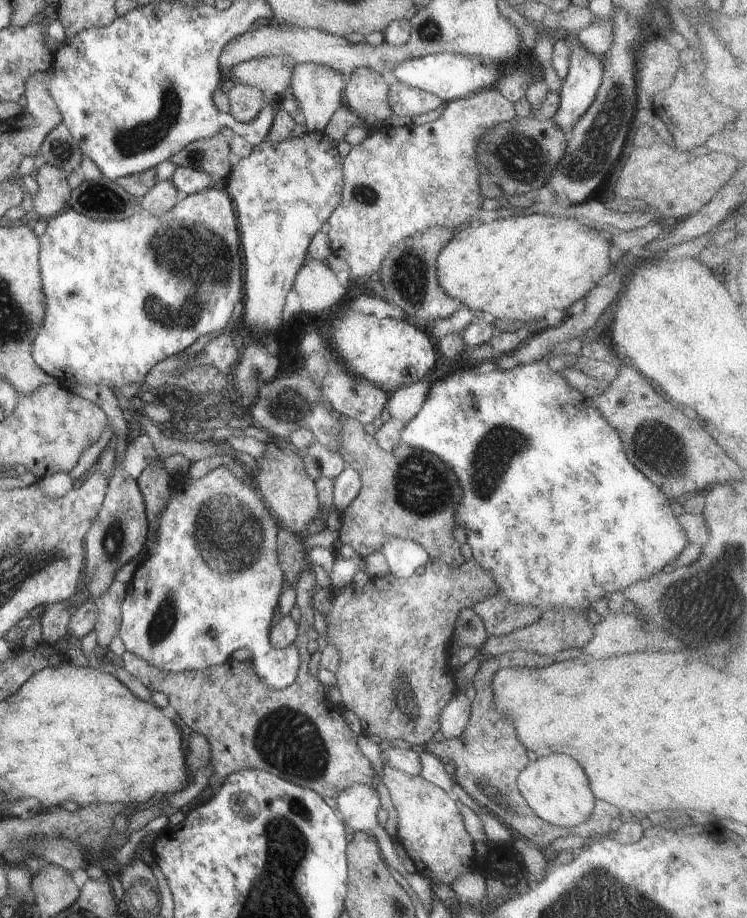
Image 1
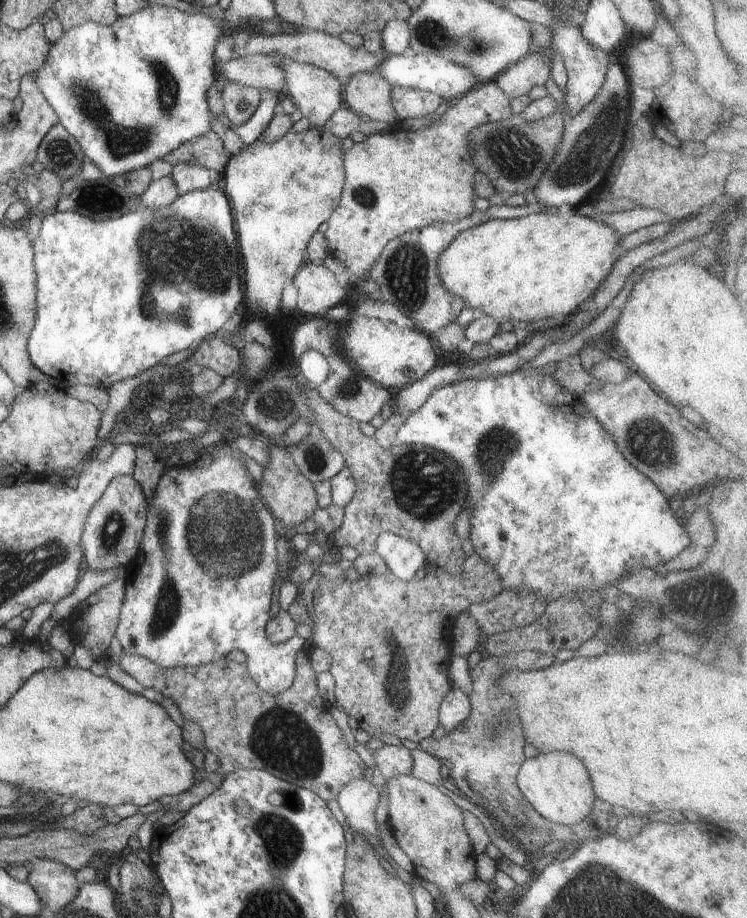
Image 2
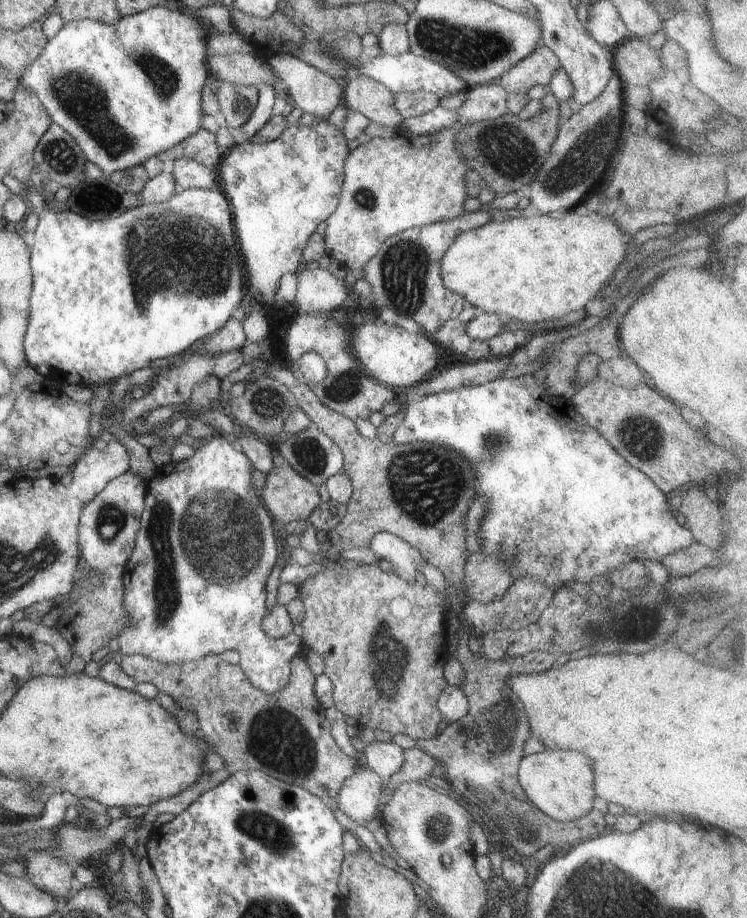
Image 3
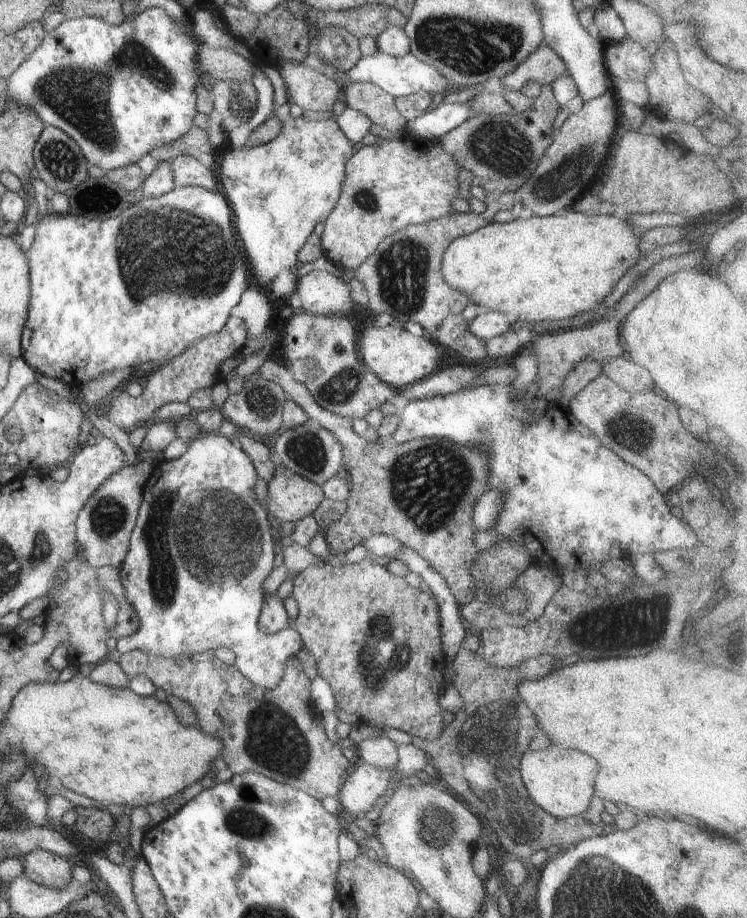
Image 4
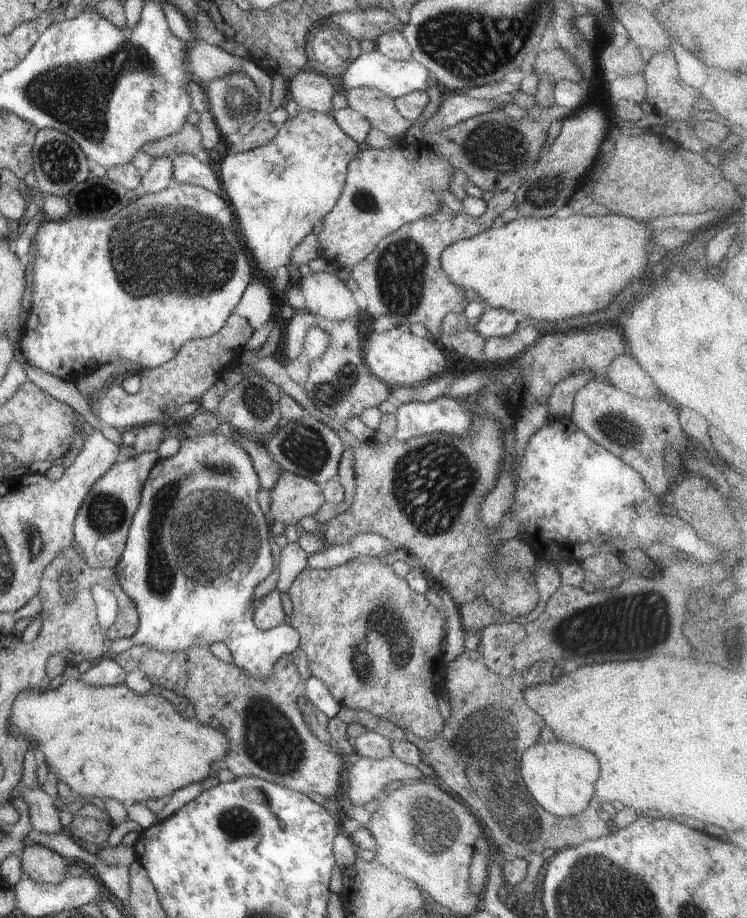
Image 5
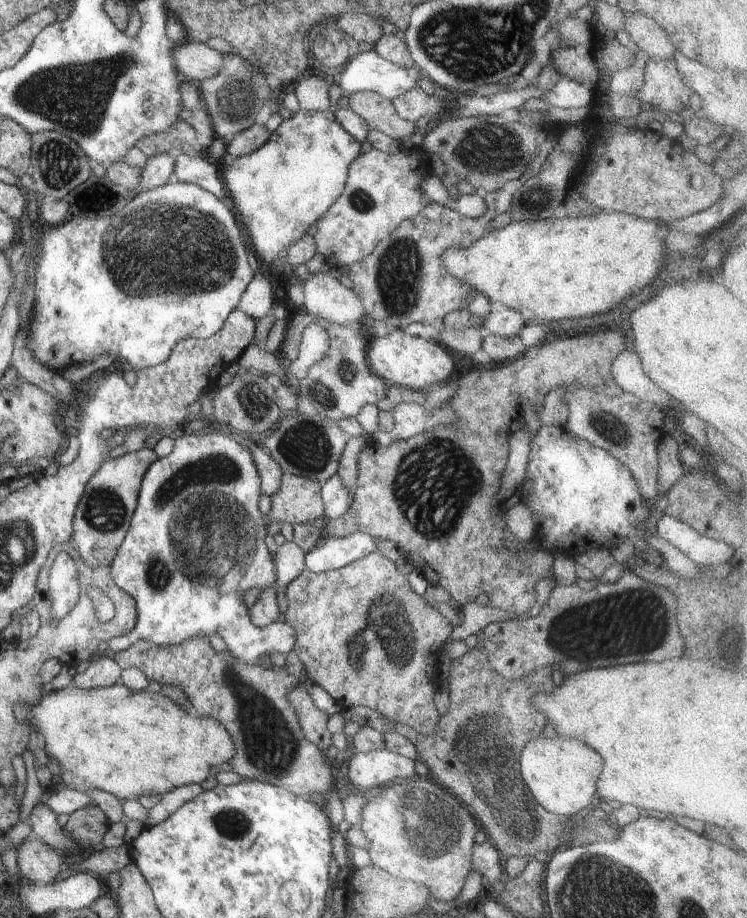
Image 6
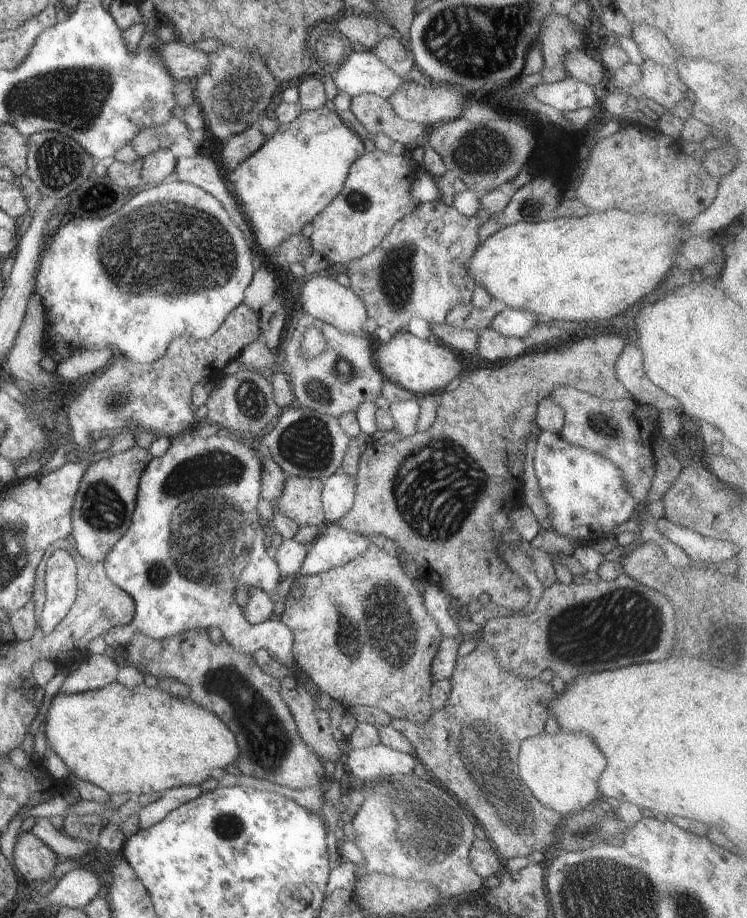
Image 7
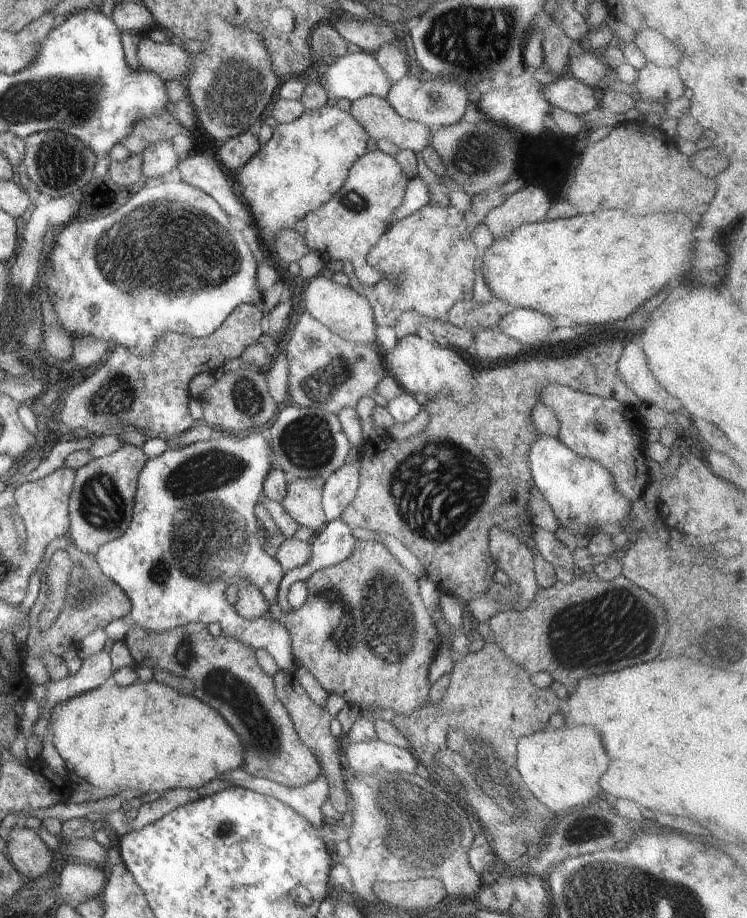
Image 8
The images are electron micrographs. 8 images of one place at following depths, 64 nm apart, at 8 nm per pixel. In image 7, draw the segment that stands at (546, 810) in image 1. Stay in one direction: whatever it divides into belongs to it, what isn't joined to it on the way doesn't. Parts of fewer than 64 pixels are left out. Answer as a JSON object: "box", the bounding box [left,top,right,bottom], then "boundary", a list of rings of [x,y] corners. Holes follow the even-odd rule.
{"box":[519,733,606,818],"boundary":[[[542,733],[528,737],[519,746],[519,777],[542,806],[567,818],[588,806],[598,796],[600,774],[606,768],[606,758],[587,734]]]}

